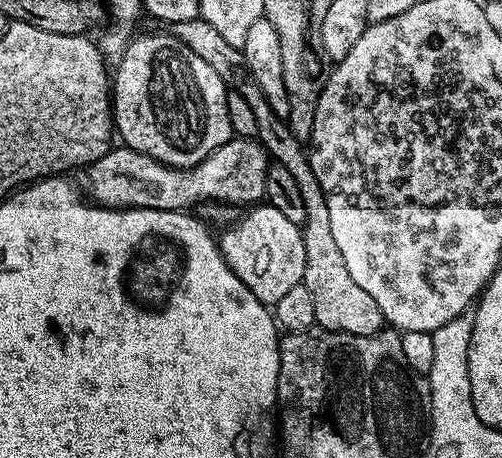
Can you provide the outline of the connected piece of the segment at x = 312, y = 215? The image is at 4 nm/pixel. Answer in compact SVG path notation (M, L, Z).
M201 19L176 23L172 26L172 35L176 39L180 39L180 43L184 43L189 49L196 51L196 55L200 55L200 59L204 59L208 63L208 67L212 67L212 71L216 71L216 75L220 75L220 79L226 84L227 90L244 95L244 100L248 103L248 107L252 107L252 116L256 119L256 131L258 132L256 140L258 144L266 150L267 154L277 164L288 167L292 179L296 179L296 187L300 187L302 209L306 213L305 222L301 226L302 238L304 239L304 275L302 280L308 287L308 291L312 291L312 304L316 307L317 328L331 329L337 333L348 333L350 335L381 333L384 328L384 318L380 307L376 307L376 299L372 299L372 295L368 295L368 291L364 291L364 287L360 287L360 283L356 283L356 279L352 279L352 275L344 263L344 255L340 255L340 247L336 247L336 239L332 236L332 222L328 220L326 196L312 171L307 150L304 148L303 142L290 130L289 124L280 115L276 115L276 111L272 111L272 103L268 103L268 99L264 99L264 91L260 91L260 83L256 83L256 79L250 74L242 50L225 42L220 35L216 35L216 31L212 31L212 27L207 21Z

